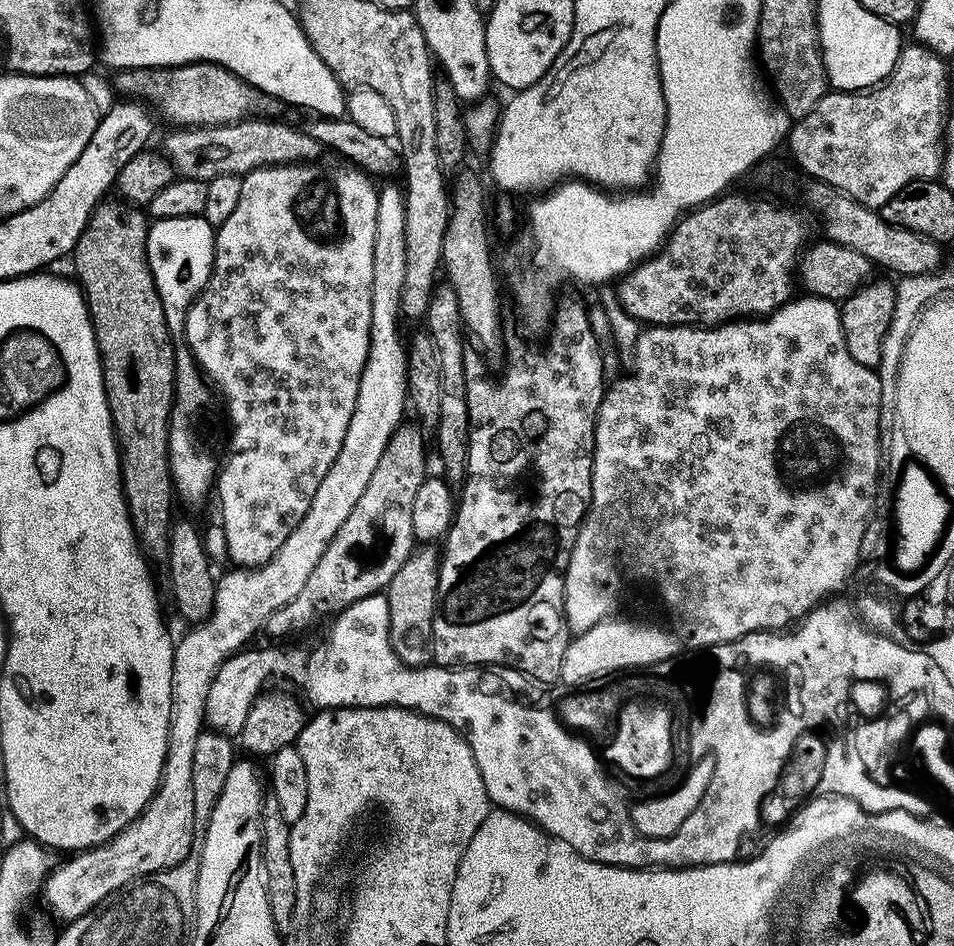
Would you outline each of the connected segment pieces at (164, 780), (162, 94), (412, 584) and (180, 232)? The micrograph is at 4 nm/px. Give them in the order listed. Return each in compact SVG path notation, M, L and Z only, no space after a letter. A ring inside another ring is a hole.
M388 184L385 188L381 187L378 192L378 218L374 222L374 302L372 303L370 310L370 346L368 347L368 357L366 358L366 366L362 370L362 378L360 379L360 385L358 386L358 398L356 399L356 405L354 406L354 414L350 418L350 426L346 430L346 438L342 438L342 450L338 450L338 458L334 458L334 466L330 466L330 470L326 470L326 478L322 478L322 482L318 485L318 490L314 490L314 498L310 502L310 510L306 510L306 514L302 518L302 522L298 522L298 526L290 534L290 538L286 538L286 542L282 542L282 546L278 550L278 554L274 554L274 558L270 558L268 564L263 564L261 568L242 568L237 567L236 572L230 572L224 576L220 576L216 584L215 592L215 608L203 623L191 627L188 634L184 635L182 640L178 640L173 647L172 664L171 664L171 692L170 692L170 726L167 727L167 748L166 758L163 759L163 772L160 775L159 786L156 788L156 792L151 798L151 802L144 808L142 814L120 831L117 836L110 839L105 844L101 844L98 847L84 849L84 851L69 857L68 862L60 865L60 863L45 877L44 886L42 889L42 898L48 902L48 908L57 916L61 922L71 922L87 914L91 908L96 907L101 901L105 900L108 896L112 895L116 891L127 887L131 883L135 883L139 879L146 878L150 873L160 872L163 869L173 868L174 865L180 864L184 861L189 853L193 851L194 834L197 833L196 826L196 815L194 814L194 780L193 780L193 768L194 768L194 751L195 743L198 742L198 738L204 731L206 724L205 721L205 708L206 708L206 697L210 692L210 682L213 681L213 676L220 669L222 662L226 661L233 655L233 653L241 651L249 643L248 639L257 631L258 633L263 629L264 623L270 618L270 614L274 614L274 610L278 610L282 606L286 606L286 602L290 602L294 598L294 594L298 594L298 590L302 590L302 586L306 586L306 578L310 578L310 574L314 574L314 566L318 566L318 558L322 558L322 554L326 550L326 546L334 538L334 534L338 534L338 526L342 526L342 522L346 522L346 518L350 518L350 510L354 510L354 506L358 506L358 498L362 498L362 493L366 490L366 485L370 483L370 477L374 474L374 470L378 467L378 458L382 458L382 454L386 450L386 446L390 442L390 438L396 429L400 427L402 421L405 419L404 416L404 404L406 408L406 401L408 400L408 353L406 351L405 341L400 341L400 324L402 325L402 317L400 315L400 303L402 302L402 286L406 282L406 214L404 213L404 193L399 187L396 188L392 184Z
M200 61L179 67L133 68L119 71L115 76L112 86L119 95L158 104L165 118L177 127L237 124L239 120L255 117L262 101L257 88L216 63Z
M417 547L406 562L406 566L402 566L402 570L398 570L398 574L394 574L394 578L389 582L386 589L388 609L390 610L390 626L388 627L390 646L394 650L394 654L398 654L400 661L409 664L411 668L422 668L433 663L432 639L434 638L434 614L436 613L441 553L437 549L435 552L432 548L435 547Z
M203 216L166 218L155 221L148 230L148 265L156 283L166 314L168 328L174 334L184 331L184 319L200 291L208 284L212 259L216 253L216 234L213 225Z

